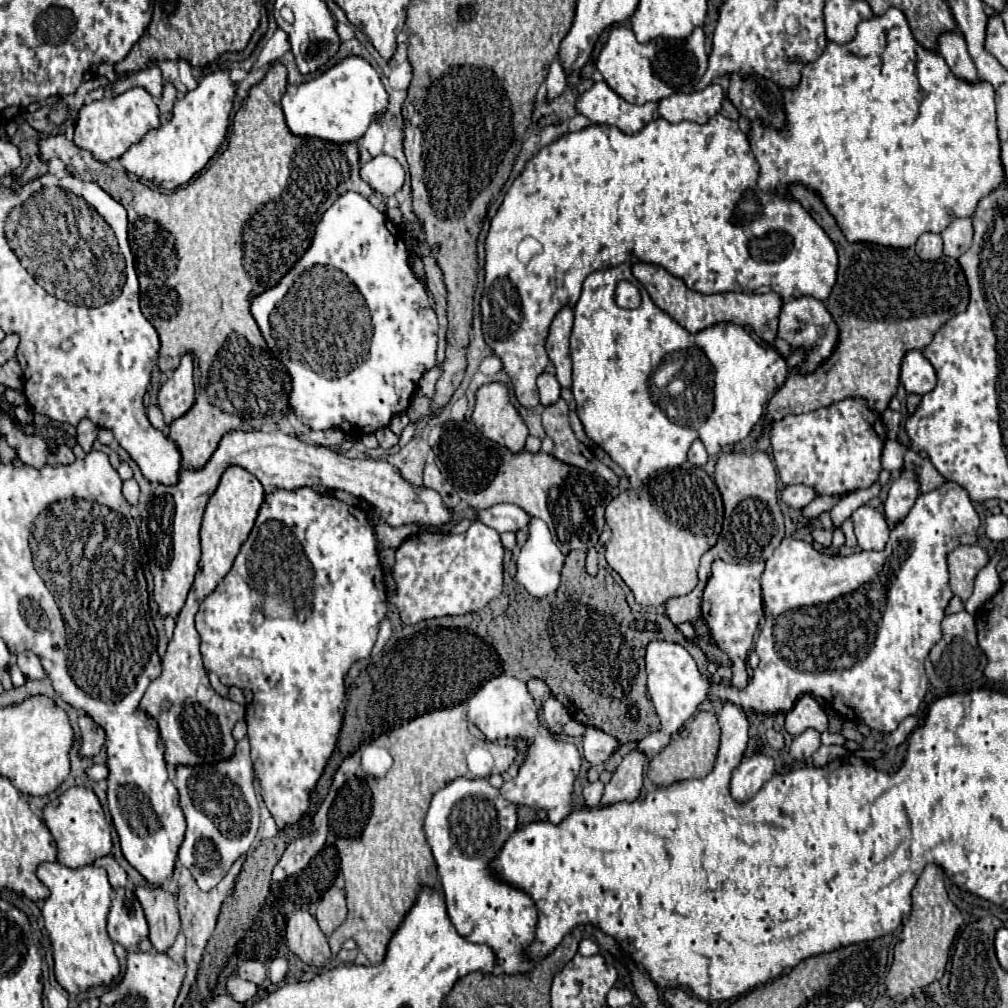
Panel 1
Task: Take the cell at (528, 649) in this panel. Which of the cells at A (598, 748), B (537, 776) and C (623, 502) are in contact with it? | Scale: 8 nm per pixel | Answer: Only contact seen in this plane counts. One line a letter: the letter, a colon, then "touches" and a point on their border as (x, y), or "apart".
A: touches (606, 732)
B: touches (515, 677)
C: touches (652, 607)

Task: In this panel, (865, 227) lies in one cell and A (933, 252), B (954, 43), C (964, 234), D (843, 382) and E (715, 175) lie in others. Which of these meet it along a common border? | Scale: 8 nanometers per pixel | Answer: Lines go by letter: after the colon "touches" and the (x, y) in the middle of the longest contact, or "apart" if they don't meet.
A: touches (923, 233)
B: touches (952, 72)
C: touches (952, 218)
D: touches (837, 223)
E: touches (758, 172)

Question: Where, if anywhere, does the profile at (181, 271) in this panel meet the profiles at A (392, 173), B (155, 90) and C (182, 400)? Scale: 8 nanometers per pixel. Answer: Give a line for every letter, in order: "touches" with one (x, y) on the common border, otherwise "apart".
A: touches (369, 184)
B: apart
C: touches (193, 381)

